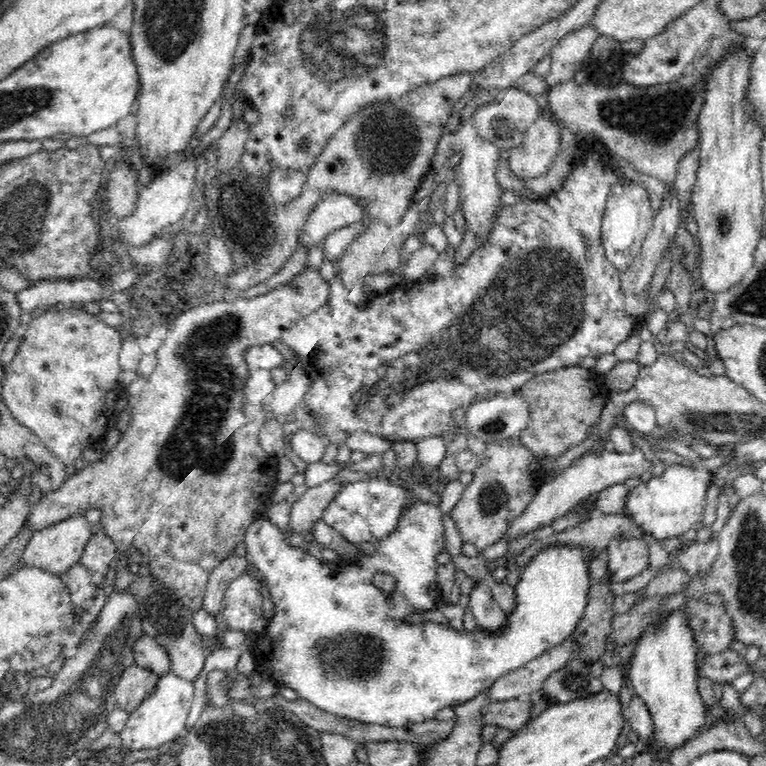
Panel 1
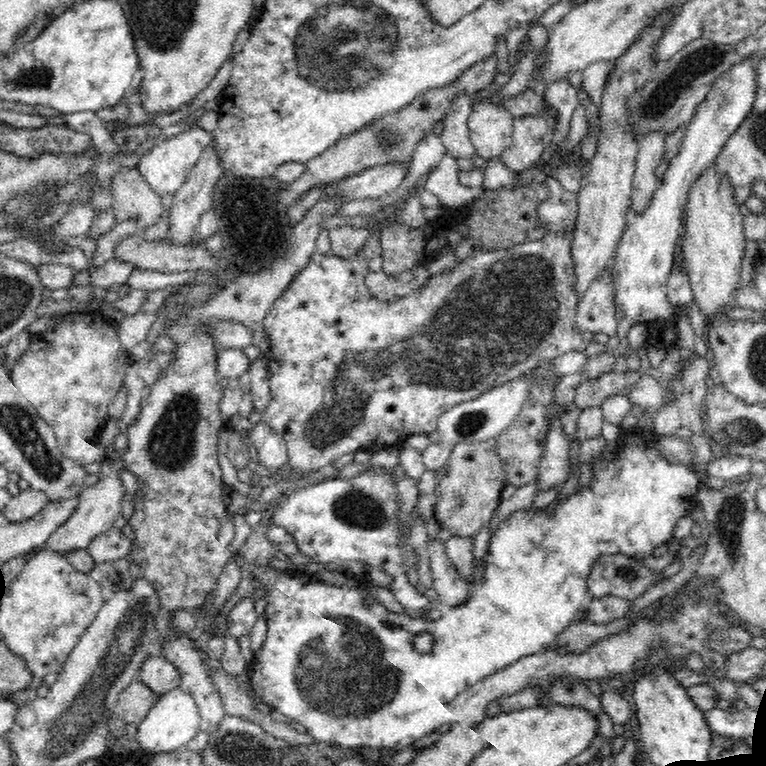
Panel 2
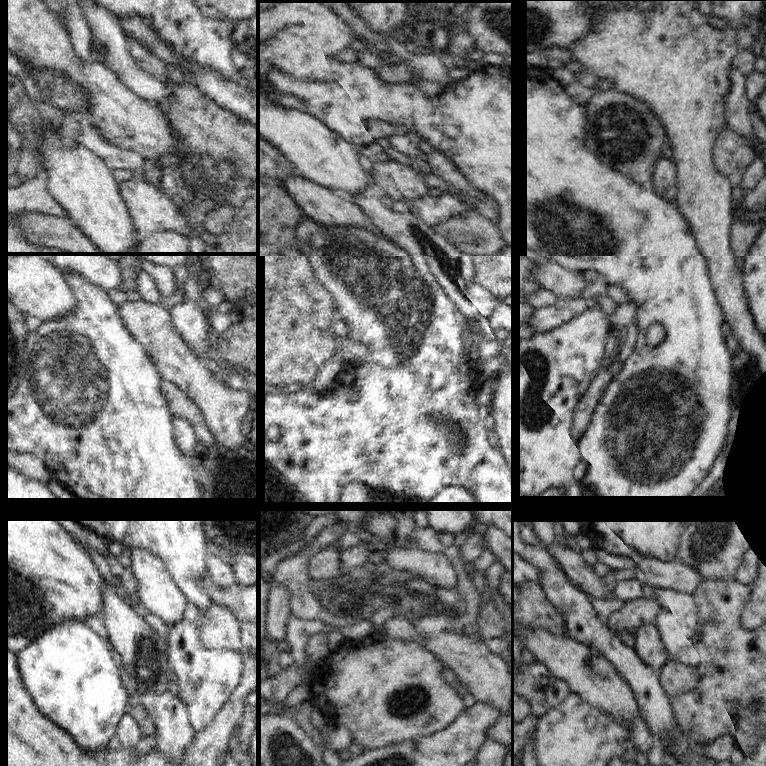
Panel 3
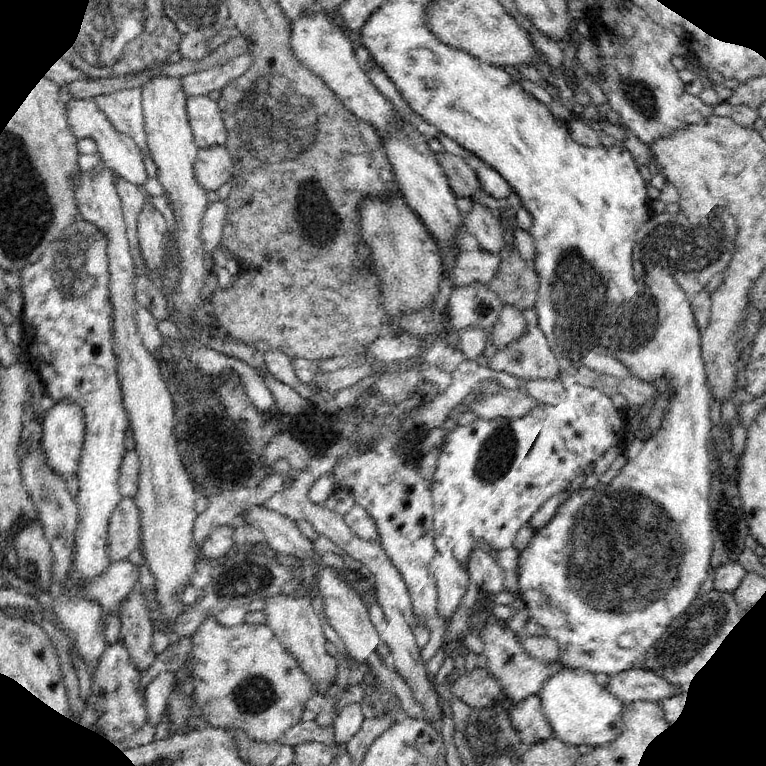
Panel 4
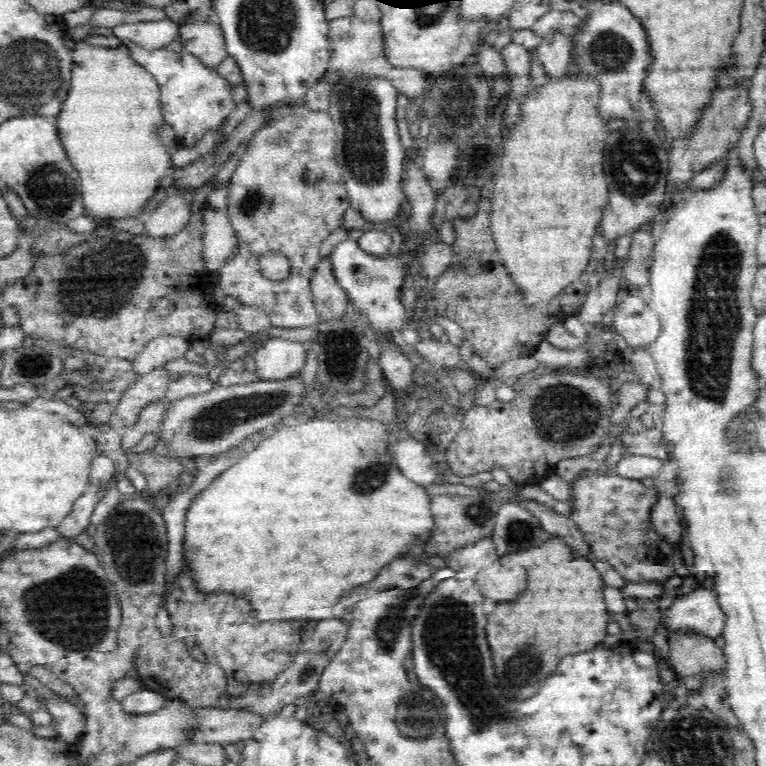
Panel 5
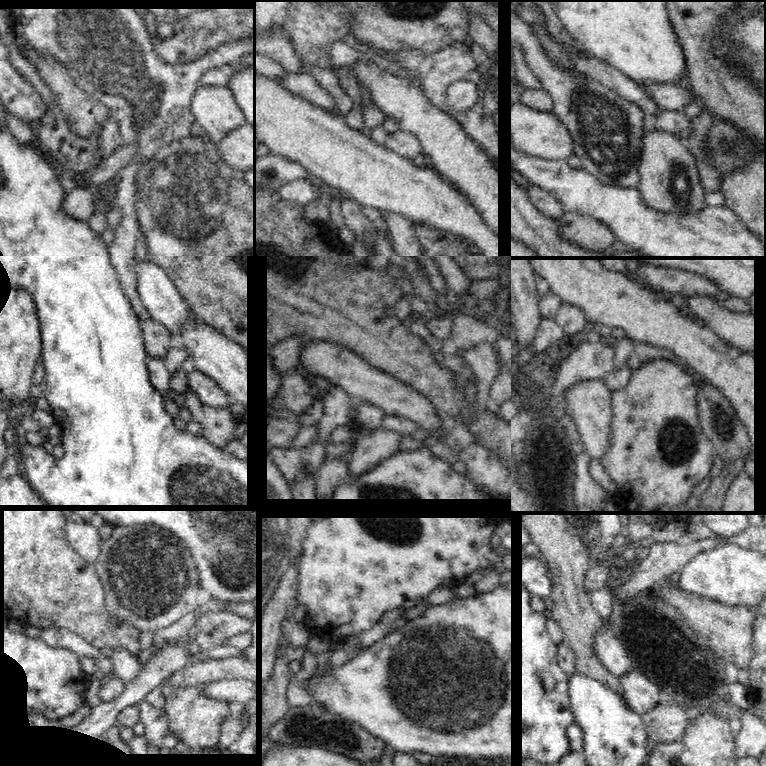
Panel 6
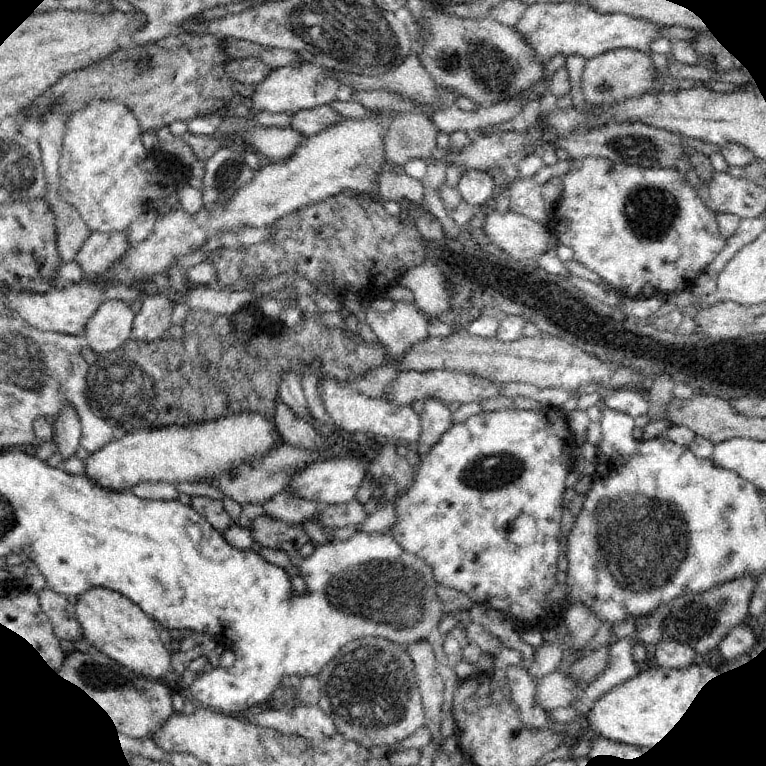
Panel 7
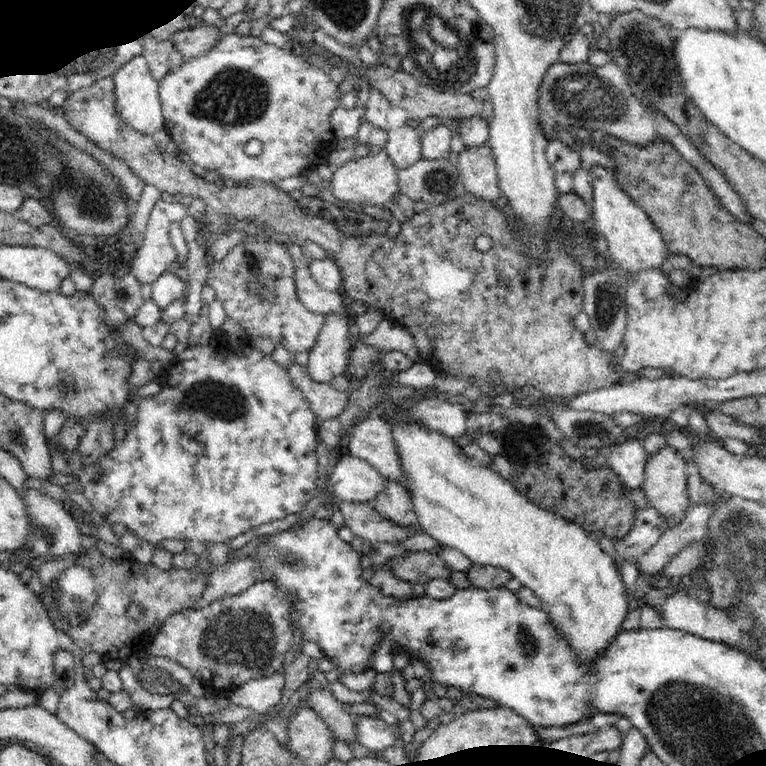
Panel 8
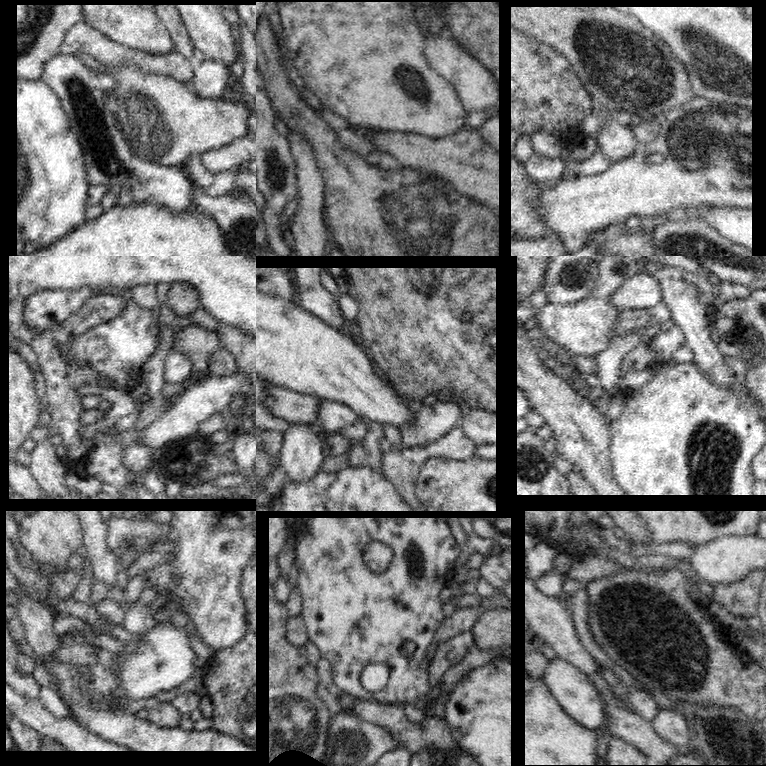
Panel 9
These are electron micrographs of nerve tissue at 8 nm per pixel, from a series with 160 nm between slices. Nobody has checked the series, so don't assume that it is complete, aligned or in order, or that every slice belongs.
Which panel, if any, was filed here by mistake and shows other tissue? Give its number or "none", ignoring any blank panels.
5

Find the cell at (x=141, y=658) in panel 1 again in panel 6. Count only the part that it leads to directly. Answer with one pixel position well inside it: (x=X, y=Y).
(x=640, y=694)

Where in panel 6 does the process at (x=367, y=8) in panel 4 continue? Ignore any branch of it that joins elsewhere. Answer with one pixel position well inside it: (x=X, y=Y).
(x=80, y=203)

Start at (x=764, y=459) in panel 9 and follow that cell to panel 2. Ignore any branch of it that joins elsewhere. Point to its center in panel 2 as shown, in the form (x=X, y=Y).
(x=26, y=505)

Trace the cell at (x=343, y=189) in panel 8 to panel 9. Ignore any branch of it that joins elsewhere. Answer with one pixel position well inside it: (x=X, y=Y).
(x=582, y=325)

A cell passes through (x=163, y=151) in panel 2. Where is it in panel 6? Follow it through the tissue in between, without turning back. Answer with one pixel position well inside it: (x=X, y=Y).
(x=541, y=136)

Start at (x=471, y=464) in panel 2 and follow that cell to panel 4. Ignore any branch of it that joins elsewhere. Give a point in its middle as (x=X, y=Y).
(x=510, y=325)

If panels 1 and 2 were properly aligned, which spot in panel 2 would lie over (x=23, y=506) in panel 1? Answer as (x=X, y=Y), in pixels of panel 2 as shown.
(x=39, y=507)

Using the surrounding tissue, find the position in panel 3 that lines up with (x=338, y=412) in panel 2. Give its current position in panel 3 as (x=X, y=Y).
(x=440, y=424)

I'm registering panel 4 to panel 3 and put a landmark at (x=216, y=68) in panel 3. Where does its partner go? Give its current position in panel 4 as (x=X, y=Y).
(x=332, y=11)

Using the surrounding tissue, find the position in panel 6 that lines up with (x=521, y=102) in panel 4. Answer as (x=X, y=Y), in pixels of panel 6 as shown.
(x=63, y=374)

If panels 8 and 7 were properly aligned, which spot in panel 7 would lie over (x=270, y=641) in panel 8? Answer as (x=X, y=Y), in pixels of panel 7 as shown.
(x=348, y=667)

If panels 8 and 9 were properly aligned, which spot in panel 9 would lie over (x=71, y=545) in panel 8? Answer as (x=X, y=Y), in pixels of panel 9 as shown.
(x=321, y=720)

